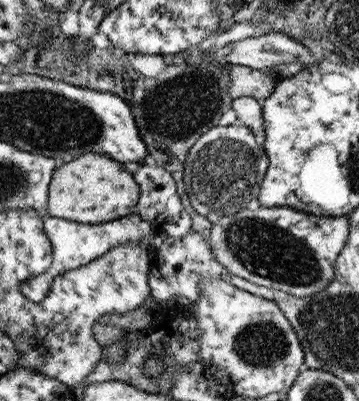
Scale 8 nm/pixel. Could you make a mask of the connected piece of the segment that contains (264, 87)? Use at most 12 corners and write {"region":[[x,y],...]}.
{"region":[[228,66],[229,94],[265,100],[277,77],[267,70]]}

